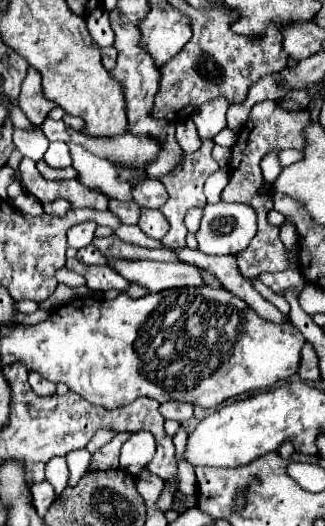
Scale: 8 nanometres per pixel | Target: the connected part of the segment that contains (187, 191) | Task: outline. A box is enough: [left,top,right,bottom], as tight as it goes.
[160,139,218,249]

